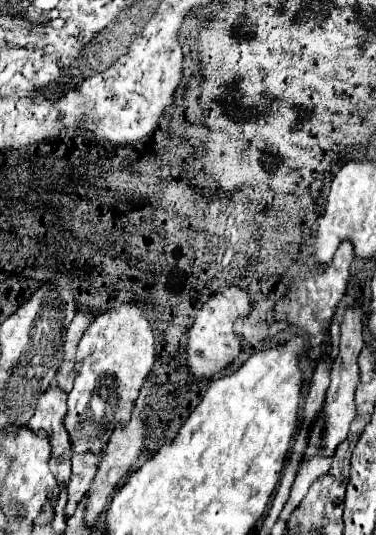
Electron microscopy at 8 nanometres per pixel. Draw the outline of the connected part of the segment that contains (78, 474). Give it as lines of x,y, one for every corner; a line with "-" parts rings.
101,449
99,453
85,451
85,453
79,453
79,455
73,455
73,457
71,457
73,475
71,475
69,483
67,483
67,489
69,489
69,501
67,501
67,507
65,507
67,517
71,517
71,515
75,513
75,507
77,507
77,503
79,503
79,499
81,499
81,497
87,493
87,489
91,487
103,455
105,455
105,449

